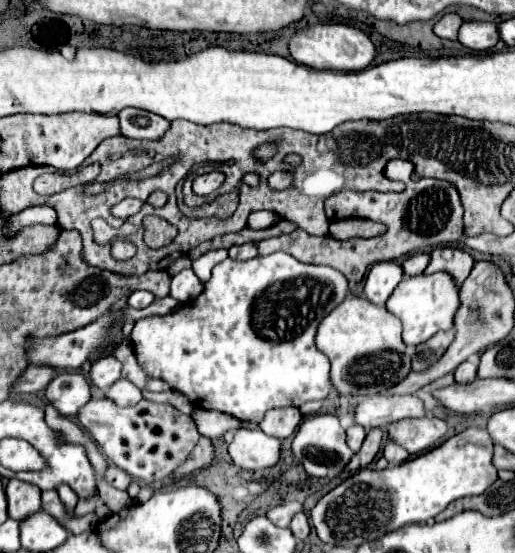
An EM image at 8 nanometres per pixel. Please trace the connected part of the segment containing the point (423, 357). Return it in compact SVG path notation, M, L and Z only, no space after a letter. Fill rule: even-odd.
M454 329L440 331L434 337L430 337L428 341L416 345L414 355L412 355L412 371L424 371L432 363L436 363L446 353L446 349L450 347L454 335L456 335Z

